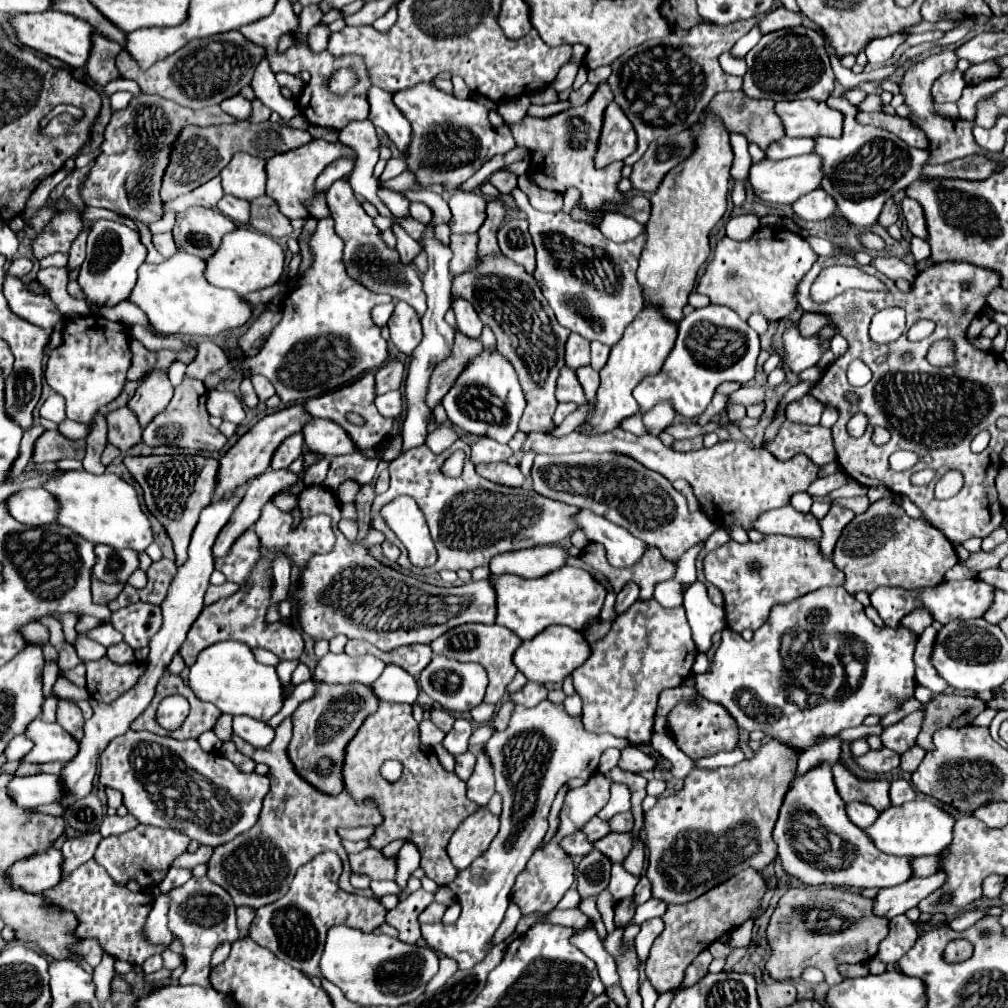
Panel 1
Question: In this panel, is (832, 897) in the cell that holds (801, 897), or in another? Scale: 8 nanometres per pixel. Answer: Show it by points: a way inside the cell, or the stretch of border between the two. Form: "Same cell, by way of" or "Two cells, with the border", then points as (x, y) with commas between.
Same cell, by way of (816, 897)

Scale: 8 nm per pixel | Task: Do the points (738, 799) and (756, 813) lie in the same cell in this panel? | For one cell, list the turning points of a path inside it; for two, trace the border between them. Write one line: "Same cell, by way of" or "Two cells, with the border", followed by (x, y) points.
Same cell, by way of (748, 808)

